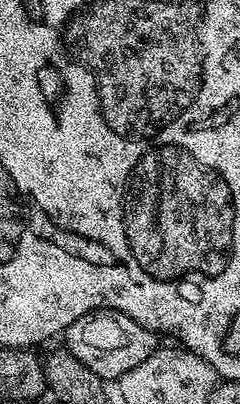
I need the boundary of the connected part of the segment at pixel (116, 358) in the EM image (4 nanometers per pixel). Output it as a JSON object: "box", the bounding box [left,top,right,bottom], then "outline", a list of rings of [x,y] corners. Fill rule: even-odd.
{"box":[64,310,160,382],"outline":[[[109,310],[81,316],[66,329],[64,339],[65,351],[72,353],[84,366],[88,366],[88,370],[92,370],[92,374],[99,376],[103,382],[117,381],[118,377],[128,374],[132,366],[140,366],[144,358],[148,358],[160,347],[159,337],[155,333],[149,332],[124,313]]]}

